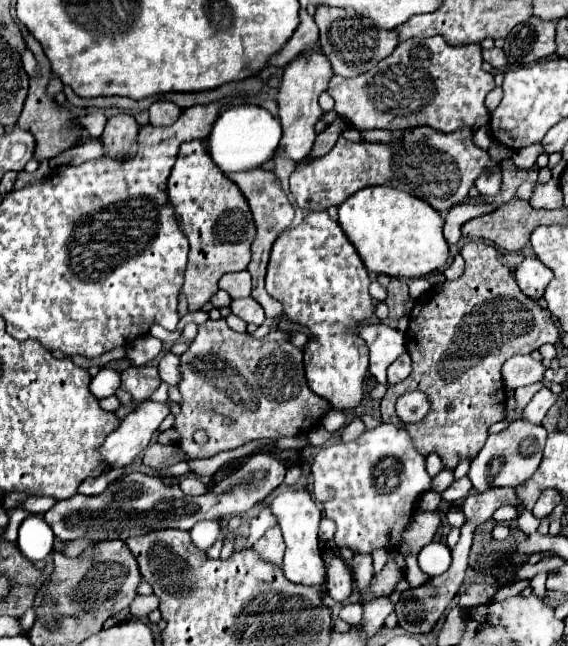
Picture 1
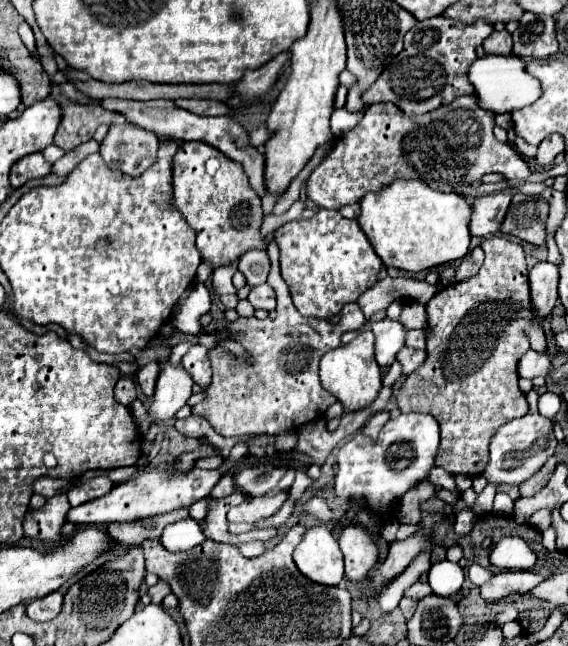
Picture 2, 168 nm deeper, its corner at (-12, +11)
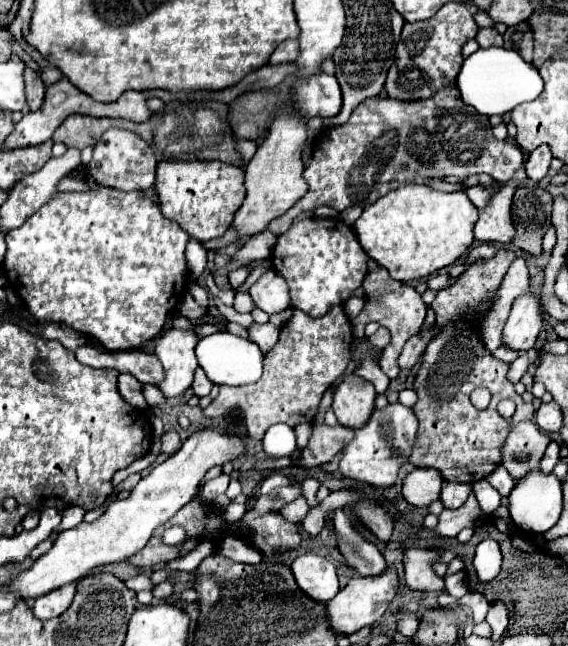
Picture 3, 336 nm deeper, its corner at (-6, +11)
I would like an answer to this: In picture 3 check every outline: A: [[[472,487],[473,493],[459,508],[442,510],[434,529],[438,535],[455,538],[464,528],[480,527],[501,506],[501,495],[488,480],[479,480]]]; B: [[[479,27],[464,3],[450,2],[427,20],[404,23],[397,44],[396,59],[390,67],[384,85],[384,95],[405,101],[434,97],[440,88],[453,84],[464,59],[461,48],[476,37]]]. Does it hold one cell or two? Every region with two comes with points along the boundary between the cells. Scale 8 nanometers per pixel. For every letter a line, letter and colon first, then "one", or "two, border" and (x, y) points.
A: two, border (472, 493), (475, 495), (478, 506), (488, 517)
B: one

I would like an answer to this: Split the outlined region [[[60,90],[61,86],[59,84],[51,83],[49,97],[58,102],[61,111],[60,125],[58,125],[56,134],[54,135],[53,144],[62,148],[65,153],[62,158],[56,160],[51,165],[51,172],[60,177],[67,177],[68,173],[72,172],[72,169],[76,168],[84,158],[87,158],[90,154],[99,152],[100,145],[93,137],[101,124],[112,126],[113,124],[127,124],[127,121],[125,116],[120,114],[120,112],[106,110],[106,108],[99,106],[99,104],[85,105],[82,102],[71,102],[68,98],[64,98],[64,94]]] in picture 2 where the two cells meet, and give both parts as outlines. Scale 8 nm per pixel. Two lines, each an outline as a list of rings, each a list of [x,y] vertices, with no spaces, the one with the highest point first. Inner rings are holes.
[[[51,83],[49,97],[58,102],[61,111],[60,125],[54,135],[53,144],[65,152],[73,150],[79,144],[93,139],[101,124],[127,124],[125,116],[120,112],[106,110],[99,104],[85,105],[82,102],[71,102],[64,98],[61,86]]]
[[[92,139],[83,144],[79,144],[73,150],[64,153],[64,156],[59,160],[56,160],[52,164],[51,172],[60,177],[67,177],[69,172],[72,172],[73,168],[76,168],[84,158],[87,158],[90,154],[95,154],[99,152],[100,145],[97,140]]]

